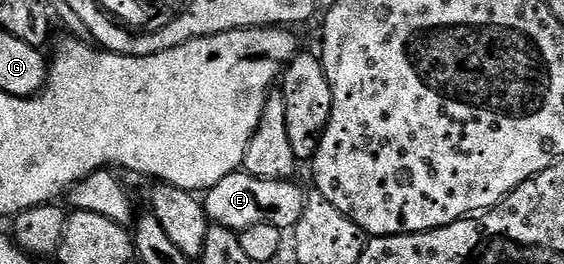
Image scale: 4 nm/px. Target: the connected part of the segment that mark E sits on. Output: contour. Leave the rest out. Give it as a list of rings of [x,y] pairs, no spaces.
[[[239,169],[205,192],[206,216],[211,224],[227,227],[239,233],[247,231],[257,223],[293,229],[304,213],[306,194],[305,190],[298,188],[290,179],[252,177],[246,170]]]

